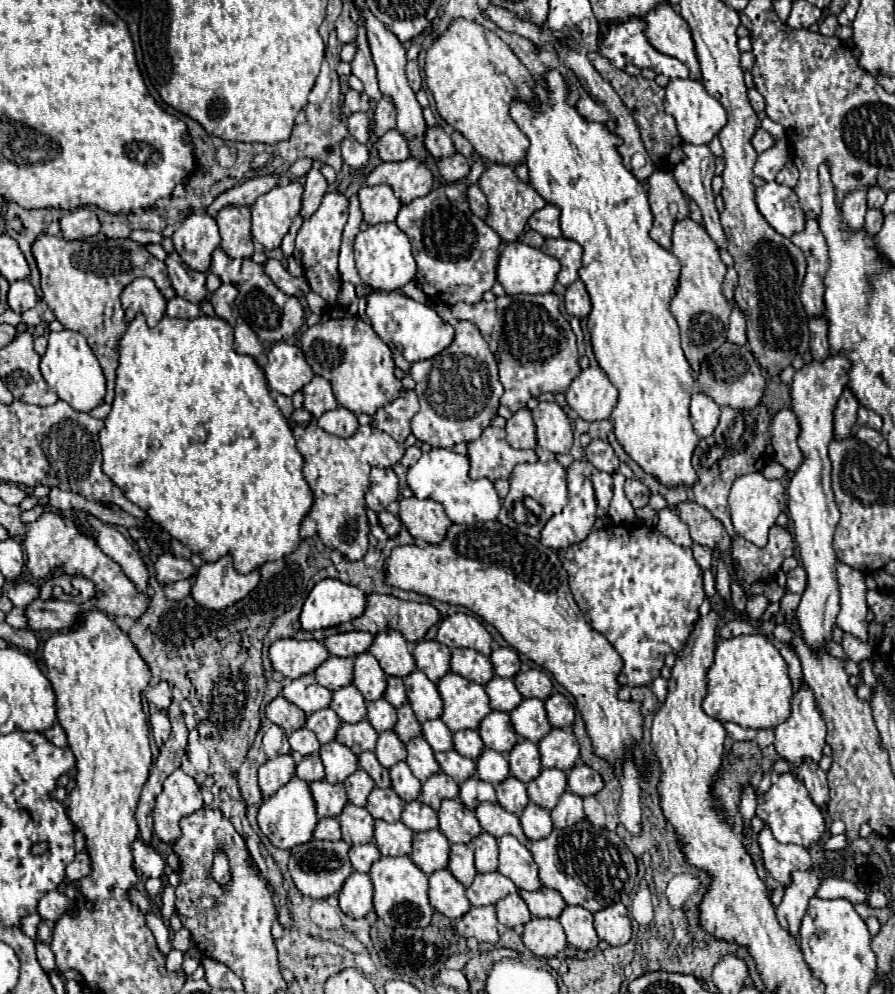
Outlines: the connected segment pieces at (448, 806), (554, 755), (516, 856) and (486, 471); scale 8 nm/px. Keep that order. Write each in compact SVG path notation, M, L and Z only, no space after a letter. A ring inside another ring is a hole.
M444 799L438 809L440 831L450 843L470 843L480 831L480 823L458 799Z
M554 727L542 741L538 743L542 767L556 767L562 771L570 771L578 761L578 741L570 729Z
M502 835L498 839L498 853L498 871L512 879L518 889L536 891L542 887L532 853L514 835Z
M486 427L482 431L482 435L476 439L476 441L470 441L468 443L468 459L470 459L470 477L474 479L482 479L482 477L488 477L490 481L496 481L496 479L508 479L512 469L518 465L518 463L532 463L536 461L536 453L526 449L526 451L520 451L520 449L512 449L506 441L506 433L502 427Z

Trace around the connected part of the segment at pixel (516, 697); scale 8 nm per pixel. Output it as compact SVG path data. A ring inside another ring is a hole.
M492 677L484 685L484 689L490 699L490 707L496 711L510 713L510 709L514 709L514 705L518 705L518 701L522 701L522 695L518 693L514 681L506 679L506 677Z

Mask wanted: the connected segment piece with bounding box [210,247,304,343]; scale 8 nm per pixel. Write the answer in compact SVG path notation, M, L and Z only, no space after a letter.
M218 247L212 253L210 271L216 273L222 279L222 283L224 283L224 279L228 279L230 283L234 283L238 287L238 291L240 291L238 297L236 297L238 313L242 315L242 319L252 327L252 331L262 341L268 341L268 343L290 341L290 339L294 339L294 335L304 325L304 309L302 309L300 301L296 297L286 295L280 289L276 289L274 283L270 281L270 277L266 277L262 265L254 263L252 259L230 259Z

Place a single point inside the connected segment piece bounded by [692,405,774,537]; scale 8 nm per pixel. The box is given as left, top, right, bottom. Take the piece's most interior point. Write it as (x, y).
(740, 444)

